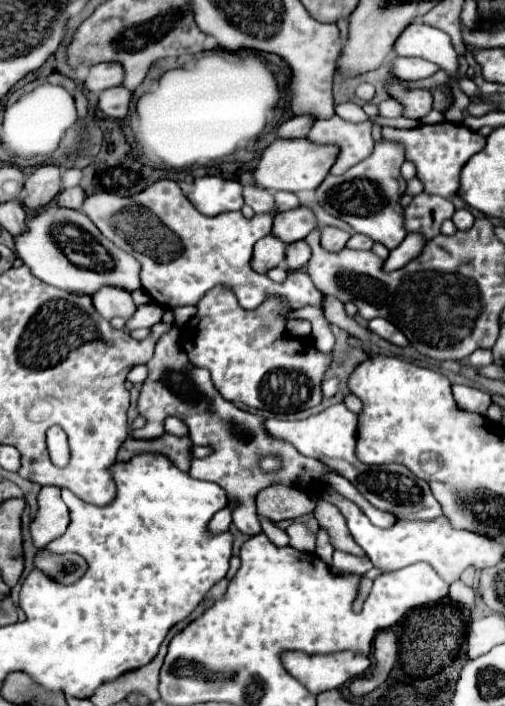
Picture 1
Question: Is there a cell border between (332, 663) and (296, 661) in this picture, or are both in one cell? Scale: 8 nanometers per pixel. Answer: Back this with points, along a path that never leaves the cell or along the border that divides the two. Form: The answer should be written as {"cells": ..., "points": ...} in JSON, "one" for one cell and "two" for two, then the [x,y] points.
{"cells":"one","points":[[326,667]]}

